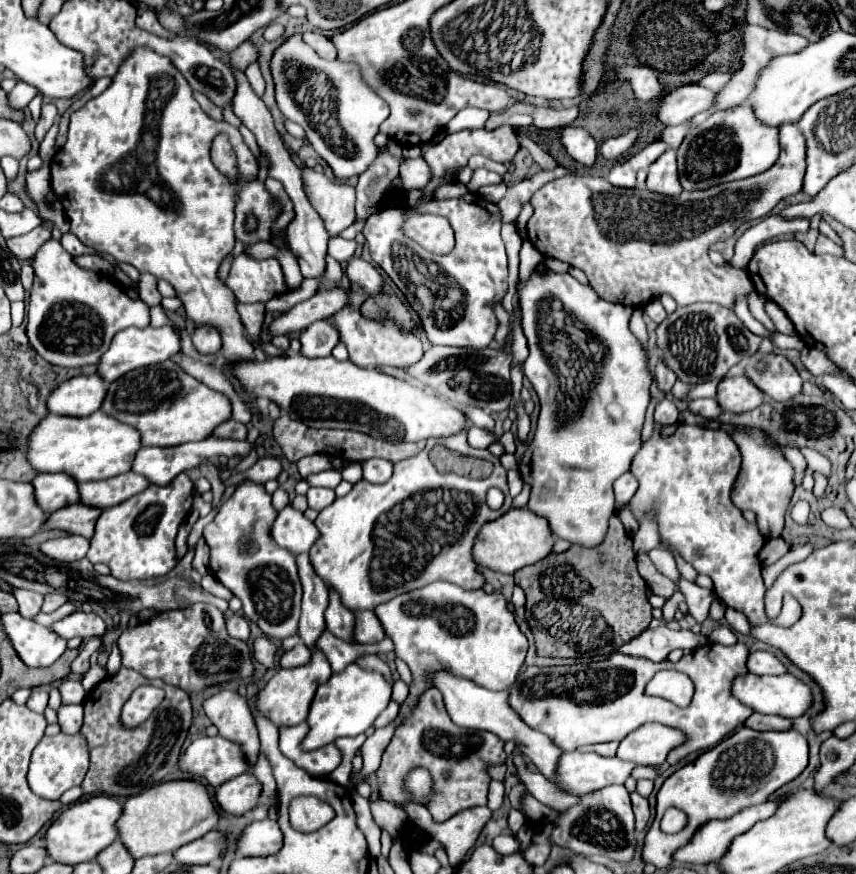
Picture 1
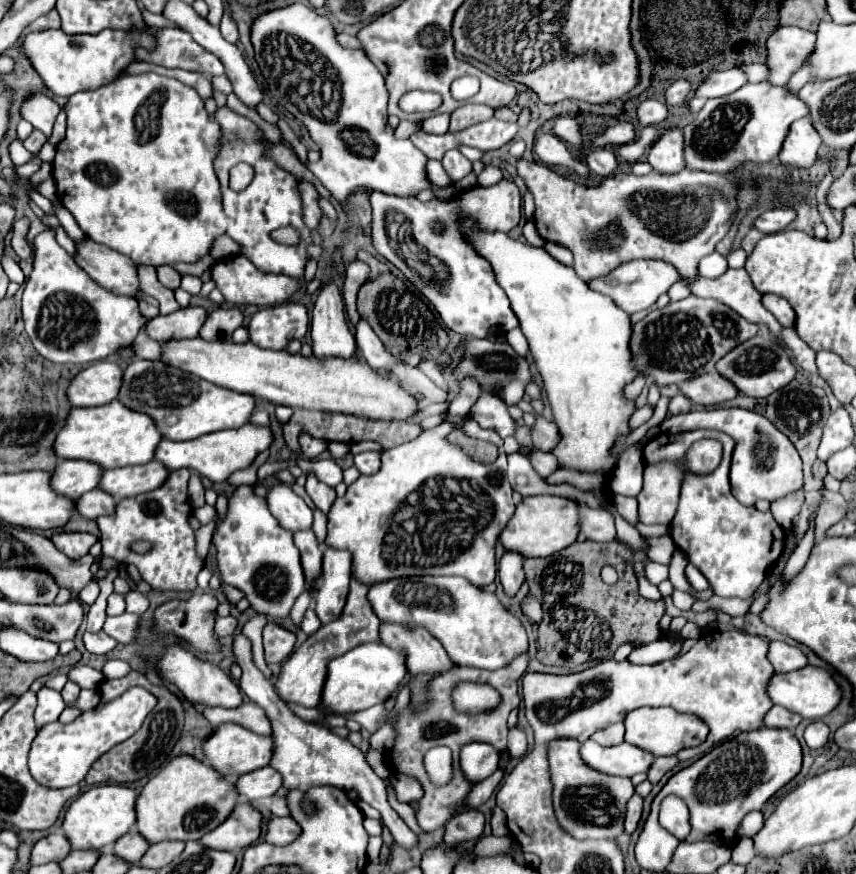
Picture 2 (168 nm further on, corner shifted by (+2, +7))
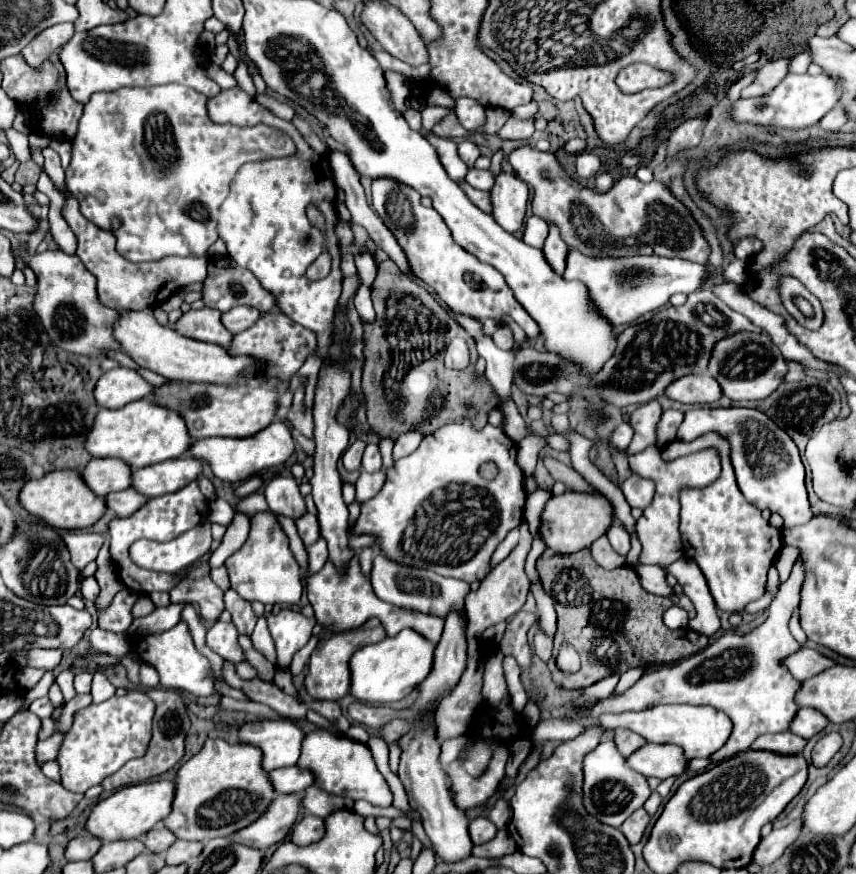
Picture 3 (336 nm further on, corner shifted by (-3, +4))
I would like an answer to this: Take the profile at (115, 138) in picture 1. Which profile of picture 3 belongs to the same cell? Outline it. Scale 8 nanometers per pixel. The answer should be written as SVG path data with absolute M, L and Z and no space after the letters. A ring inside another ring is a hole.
M169 83L169 85L155 85L155 87L123 87L119 91L113 93L93 93L91 101L85 105L83 115L79 119L79 131L77 137L73 141L73 161L67 167L65 175L67 175L67 189L79 199L81 203L81 213L93 221L95 225L99 225L101 229L111 229L111 219L117 217L121 221L121 227L115 231L117 237L117 251L127 257L129 261L141 263L141 261L157 261L163 259L167 255L179 255L179 257L201 257L207 255L207 249L217 241L217 211L221 207L221 203L225 201L227 193L229 193L229 183L233 181L233 175L237 173L239 165L251 161L251 159L269 159L269 157L289 157L295 153L295 143L289 135L285 135L283 131L269 127L269 125L255 125L255 127L235 127L235 125L217 125L207 117L207 97L203 97L201 93L195 93L193 89L187 89L183 85L177 83ZM149 151L167 151L167 161L165 159L157 159L149 153Z

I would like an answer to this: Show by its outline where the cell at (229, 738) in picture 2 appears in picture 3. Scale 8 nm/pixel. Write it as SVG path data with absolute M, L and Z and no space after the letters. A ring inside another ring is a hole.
M265 719L247 723L239 729L241 743L253 743L261 747L263 767L267 771L295 765L301 755L303 739L305 733L291 719Z

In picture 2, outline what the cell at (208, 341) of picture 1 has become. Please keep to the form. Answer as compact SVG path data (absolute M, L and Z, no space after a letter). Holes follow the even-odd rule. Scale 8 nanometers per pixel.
M216 308L208 314L206 322L200 328L200 338L204 340L232 340L232 332L242 326L242 310L232 308Z

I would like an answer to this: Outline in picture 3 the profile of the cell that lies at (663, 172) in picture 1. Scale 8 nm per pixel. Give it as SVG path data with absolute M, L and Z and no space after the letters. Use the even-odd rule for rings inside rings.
M709 115L705 117L691 117L687 121L683 121L677 129L671 131L671 137L669 137L669 143L667 143L667 155L675 155L683 149L689 149L689 147L695 147L699 141L701 141L701 133L703 133L703 127L707 123Z

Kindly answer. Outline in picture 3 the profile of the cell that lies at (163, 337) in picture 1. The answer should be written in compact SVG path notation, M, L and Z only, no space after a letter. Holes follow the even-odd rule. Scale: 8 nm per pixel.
M203 307L199 311L187 311L177 321L177 331L185 337L207 337L207 343L215 343L221 347L227 347L231 343L231 333L221 323L221 311Z

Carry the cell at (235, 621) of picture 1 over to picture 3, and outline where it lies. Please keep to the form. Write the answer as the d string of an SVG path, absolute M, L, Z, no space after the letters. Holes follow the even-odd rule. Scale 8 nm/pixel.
M215 621L211 625L211 629L207 631L207 647L211 651L215 651L217 655L221 655L223 659L227 661L233 661L233 663L241 663L245 661L245 653L237 641L237 629L235 625L231 623L221 623L221 621Z

